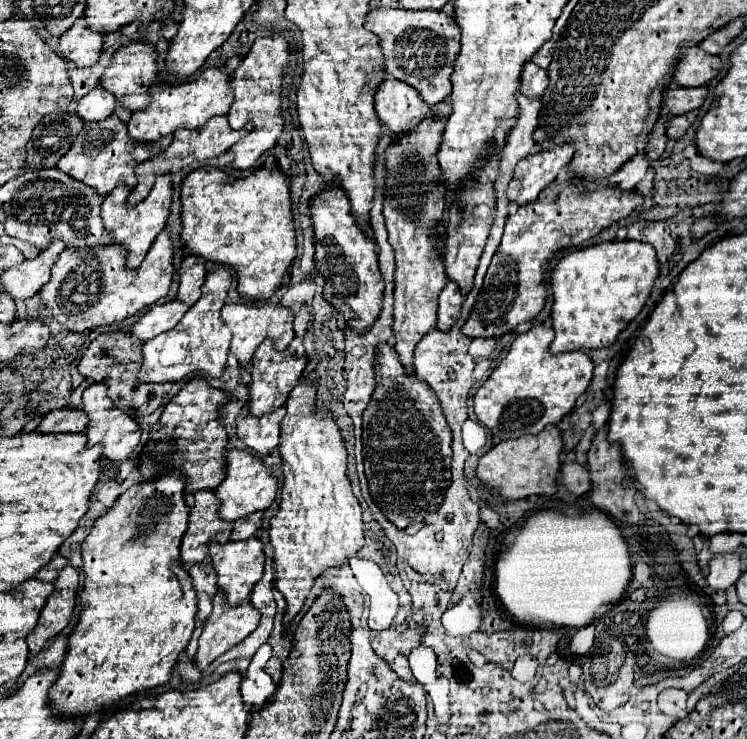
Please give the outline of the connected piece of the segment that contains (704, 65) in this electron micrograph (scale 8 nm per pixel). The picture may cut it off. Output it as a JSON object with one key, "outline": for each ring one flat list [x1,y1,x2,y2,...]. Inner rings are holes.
{"outline":[[692,46,686,50,686,58,678,62,674,82,682,88,698,88,708,84,720,72,722,62,718,56,706,54,700,46]]}

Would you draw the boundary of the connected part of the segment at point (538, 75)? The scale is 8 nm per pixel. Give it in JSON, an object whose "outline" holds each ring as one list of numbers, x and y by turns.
{"outline":[[528,62,524,66,524,72,522,72,522,80,520,80,520,92,528,98,538,98,544,94,548,86,548,74,546,70,538,68,534,62]]}

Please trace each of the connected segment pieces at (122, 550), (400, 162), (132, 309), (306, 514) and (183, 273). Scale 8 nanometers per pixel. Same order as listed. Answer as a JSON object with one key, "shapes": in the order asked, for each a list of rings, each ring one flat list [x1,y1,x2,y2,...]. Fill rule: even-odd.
{"shapes":[[[170,470,166,474,160,474,156,480,134,484,114,502,114,506,104,516,100,516,94,522,92,532,86,536,86,540,82,544,82,560,84,560,86,580,84,580,84,590,82,590,80,622,68,640,68,652,66,652,66,658,62,662,60,678,56,680,56,684,50,690,50,704,54,704,54,710,58,710,60,714,64,714,64,716,70,716,70,714,86,716,92,710,96,710,96,706,110,706,116,700,130,696,132,692,164,684,170,678,174,664,178,662,178,654,184,652,184,648,188,646,188,640,194,632,194,618,196,618,196,602,198,600,194,594,194,586,190,582,190,574,184,570,182,560,180,560,180,540,188,528,188,512,190,512,186,502,184,502,184,482,186,482,186,478,180,470]],[[422,120,414,132,410,134,402,134,396,136,396,140,392,142,392,146,388,146,386,150,386,170,388,170,388,178,386,178,386,198,384,198,384,218,386,218,386,228,388,228,388,242,396,252,396,288,394,288,394,338,396,338,396,352,400,356,400,362,406,370,406,374,414,374,414,346,424,338,424,334,428,334,430,330,434,330,436,322,438,322,438,296,442,292,442,288,448,284,446,272,444,272,444,260,442,260,442,252,444,252,444,238,432,238,430,236,430,228,438,222,444,220,444,194,446,190,442,186,438,186,438,148,440,148,440,140,442,140,442,132,444,132,444,122,442,120]],[[162,230,152,244,150,252,138,268,126,266,126,250,120,244,94,246,90,250,66,248,52,268,52,278,40,290,42,302,50,308,54,318,74,332,114,324,128,316,138,314,142,308,152,306,164,298,172,284,174,250,168,230]],[[310,382,298,384,288,402,282,420,280,454,282,454,282,502,278,514,270,520,272,560,276,564,276,588,284,596,288,608,284,628,302,610,304,600,318,576,326,570,342,566,364,546,362,508,352,494,346,474,346,446,334,418,322,410,314,410,316,388]],[[186,256,178,274,180,274,180,288,178,300,192,306,202,296,202,282,206,280,206,260,200,256]]]}

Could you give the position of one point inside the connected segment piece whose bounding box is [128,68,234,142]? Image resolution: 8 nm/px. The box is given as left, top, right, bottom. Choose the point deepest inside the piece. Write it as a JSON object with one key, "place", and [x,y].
{"place":[189,105]}

